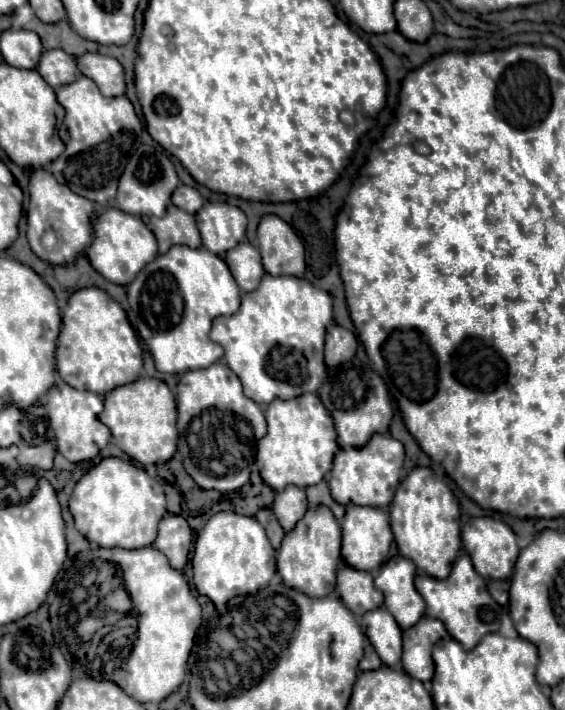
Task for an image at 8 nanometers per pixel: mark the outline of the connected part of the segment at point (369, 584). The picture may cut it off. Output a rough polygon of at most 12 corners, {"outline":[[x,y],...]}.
{"outline":[[338,570],[336,592],[354,616],[384,602],[372,574]]}

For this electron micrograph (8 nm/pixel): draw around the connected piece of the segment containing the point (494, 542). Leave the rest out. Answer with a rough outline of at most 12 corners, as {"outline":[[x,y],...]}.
{"outline":[[490,516],[462,526],[462,546],[484,578],[506,580],[518,558],[512,528]]}

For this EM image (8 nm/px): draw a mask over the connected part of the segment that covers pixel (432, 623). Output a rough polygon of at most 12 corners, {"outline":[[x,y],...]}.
{"outline":[[422,616],[404,630],[404,670],[428,682],[432,646],[446,636],[440,620]]}

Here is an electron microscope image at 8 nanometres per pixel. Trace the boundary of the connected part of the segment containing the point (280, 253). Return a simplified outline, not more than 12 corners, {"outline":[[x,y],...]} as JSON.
{"outline":[[266,214],[256,230],[268,274],[302,276],[304,246],[290,224]]}

